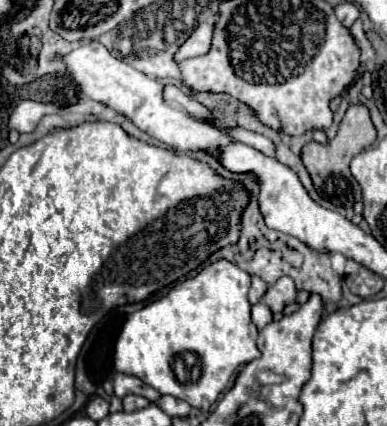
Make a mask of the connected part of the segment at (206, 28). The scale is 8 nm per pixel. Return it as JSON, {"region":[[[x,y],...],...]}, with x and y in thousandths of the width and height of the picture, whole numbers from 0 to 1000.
{"region":[[[550,49],[545,54],[519,54],[509,59],[509,68],[494,77],[494,87],[463,110],[463,120],[452,124],[452,143],[473,143],[488,134],[514,134],[530,129],[540,120],[545,106],[545,77],[550,77]]]}

